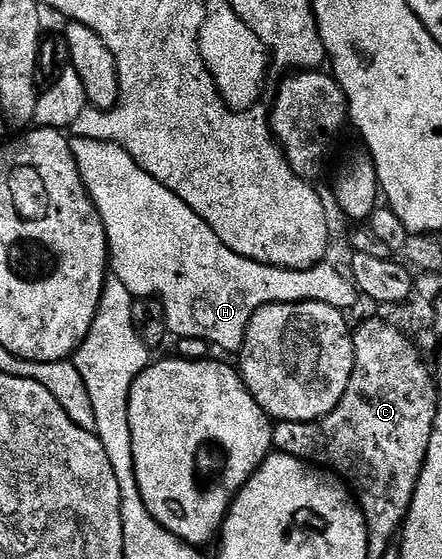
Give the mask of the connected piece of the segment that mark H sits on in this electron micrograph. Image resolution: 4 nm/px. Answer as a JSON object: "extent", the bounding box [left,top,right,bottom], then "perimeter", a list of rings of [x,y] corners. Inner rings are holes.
{"extent":[70,138,360,353],"perimeter":[[[76,138],[70,139],[70,148],[76,157],[86,192],[104,221],[110,246],[109,270],[120,277],[124,285],[128,285],[131,295],[155,295],[162,302],[162,311],[172,334],[182,339],[203,339],[206,343],[215,343],[226,351],[238,353],[241,352],[250,319],[264,305],[323,303],[346,313],[360,300],[360,292],[354,283],[345,274],[342,276],[330,261],[318,261],[313,264],[315,267],[306,265],[301,271],[293,271],[287,267],[257,263],[228,249],[228,245],[216,237],[212,228],[183,199],[153,179],[126,148],[115,143]],[[146,243],[162,243],[162,247],[158,247],[158,251],[146,251]]]}

